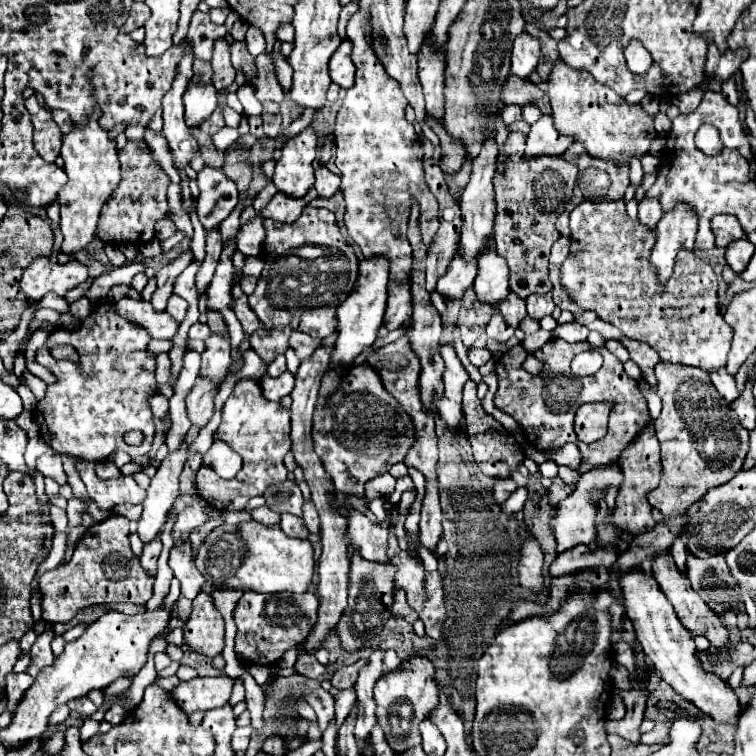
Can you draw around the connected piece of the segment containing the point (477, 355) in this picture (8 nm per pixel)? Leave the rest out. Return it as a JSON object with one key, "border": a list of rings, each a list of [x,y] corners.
{"border":[[[471,348],[471,350],[469,350],[469,362],[471,362],[473,366],[477,366],[477,368],[483,366],[489,358],[491,358],[491,352],[485,350],[485,348],[483,348],[483,350],[479,350],[479,348]]]}

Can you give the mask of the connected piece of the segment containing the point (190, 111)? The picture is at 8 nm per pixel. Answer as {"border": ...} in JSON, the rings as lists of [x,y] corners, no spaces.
{"border":[[[189,80],[185,96],[185,124],[189,130],[199,128],[201,120],[205,120],[217,108],[217,92],[213,84],[197,84]]]}

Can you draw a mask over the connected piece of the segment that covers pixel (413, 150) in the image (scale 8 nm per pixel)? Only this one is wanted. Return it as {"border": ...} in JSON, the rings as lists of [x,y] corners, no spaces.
{"border":[[[357,10],[349,24],[347,24],[347,38],[353,44],[353,62],[355,62],[355,86],[351,86],[345,94],[345,100],[337,112],[335,122],[335,166],[341,172],[341,190],[347,200],[347,212],[345,212],[345,226],[349,230],[349,236],[361,246],[363,256],[375,256],[383,254],[389,258],[391,264],[391,278],[395,280],[407,280],[411,270],[411,244],[407,240],[407,218],[411,210],[411,200],[417,200],[421,206],[421,236],[423,242],[429,246],[433,240],[431,236],[437,232],[437,200],[429,192],[429,186],[425,182],[423,172],[423,148],[419,142],[419,136],[413,128],[413,124],[405,118],[405,106],[407,98],[403,96],[397,80],[393,80],[381,62],[375,56],[373,50],[373,34],[371,34],[371,14],[369,10]]]}

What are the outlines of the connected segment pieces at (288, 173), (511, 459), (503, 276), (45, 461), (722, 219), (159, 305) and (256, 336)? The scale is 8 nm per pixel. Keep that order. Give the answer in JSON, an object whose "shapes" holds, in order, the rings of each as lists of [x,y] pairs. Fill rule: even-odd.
{"shapes":[[[[305,128],[281,150],[281,160],[275,164],[273,176],[275,188],[291,198],[305,196],[315,182],[311,166],[315,154],[317,154],[317,136],[311,128]]],[[[469,380],[465,384],[463,412],[465,412],[465,430],[467,430],[469,442],[473,446],[473,457],[479,470],[493,478],[507,478],[511,472],[515,472],[523,460],[523,450],[517,444],[515,436],[511,436],[499,422],[495,422],[491,416],[487,416],[483,412],[481,400],[477,398],[477,384],[473,380]],[[507,450],[509,450],[509,456],[507,456]],[[511,450],[513,450],[513,454],[511,454]]],[[[491,242],[479,254],[479,270],[473,288],[481,302],[493,306],[497,306],[499,300],[505,298],[505,292],[509,292],[509,268]]],[[[47,452],[41,458],[37,458],[37,470],[43,476],[51,476],[53,480],[57,480],[59,484],[67,484],[67,474],[63,470],[61,464],[61,456],[57,456],[55,452]]],[[[717,214],[711,218],[711,230],[715,234],[715,244],[725,248],[735,240],[741,240],[745,234],[741,232],[741,224],[731,214]]],[[[187,250],[183,252],[179,258],[171,260],[167,266],[163,266],[159,272],[157,272],[157,290],[153,292],[153,298],[151,298],[151,304],[157,312],[165,312],[165,306],[167,306],[167,300],[171,298],[173,294],[173,282],[175,278],[191,264],[193,260],[193,252]]],[[[259,328],[257,332],[253,332],[249,336],[251,348],[259,354],[259,358],[265,364],[271,364],[275,360],[275,356],[285,354],[285,350],[289,348],[287,340],[289,340],[289,328],[283,330],[275,330],[275,332],[265,332],[265,328]]]]}

